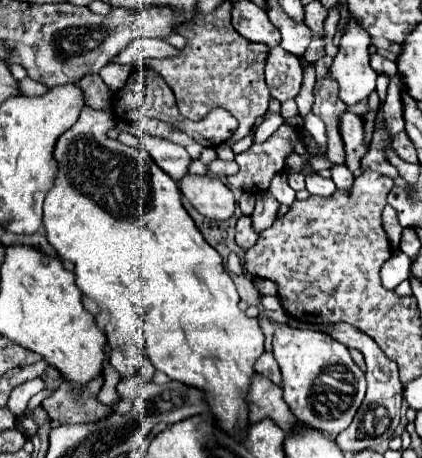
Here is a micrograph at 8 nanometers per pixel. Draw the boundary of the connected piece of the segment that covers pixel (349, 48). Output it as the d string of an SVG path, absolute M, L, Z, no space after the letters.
M350 19L340 39L340 51L328 67L330 77L338 81L338 97L346 105L360 103L376 89L378 73L368 63L368 47L370 35L366 35L356 19Z

